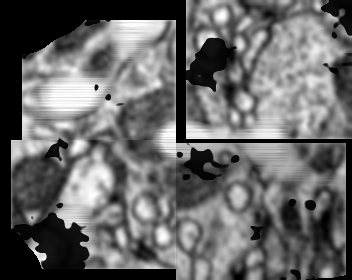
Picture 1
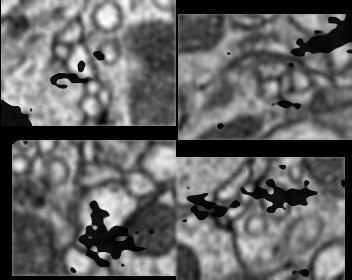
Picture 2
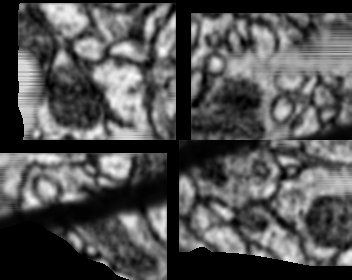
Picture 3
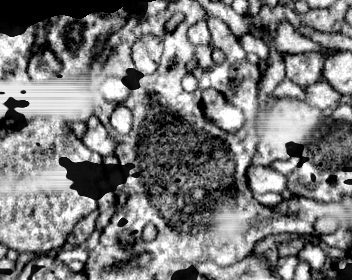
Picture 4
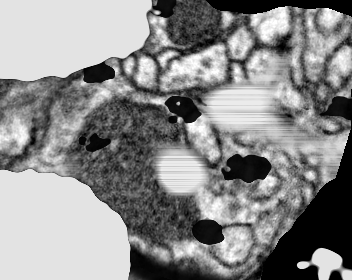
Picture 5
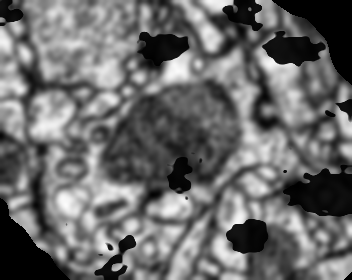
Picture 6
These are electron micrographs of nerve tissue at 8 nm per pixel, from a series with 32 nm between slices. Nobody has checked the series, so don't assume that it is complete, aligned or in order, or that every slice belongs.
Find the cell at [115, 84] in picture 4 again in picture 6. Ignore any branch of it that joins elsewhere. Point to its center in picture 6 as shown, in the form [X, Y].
[50, 108]

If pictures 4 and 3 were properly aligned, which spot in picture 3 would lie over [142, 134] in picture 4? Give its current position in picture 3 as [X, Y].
[260, 120]

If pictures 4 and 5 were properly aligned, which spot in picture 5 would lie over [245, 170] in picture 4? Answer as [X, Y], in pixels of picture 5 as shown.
[151, 96]

